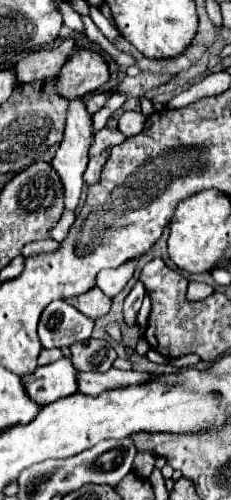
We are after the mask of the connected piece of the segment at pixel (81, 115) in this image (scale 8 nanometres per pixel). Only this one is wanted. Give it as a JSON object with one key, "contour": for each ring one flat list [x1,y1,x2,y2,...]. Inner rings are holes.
{"contour":[[83,99,69,101,65,139,61,141,53,167,65,185,65,209,75,209,83,189,83,171,87,167,87,151,93,145,93,121,85,111]]}

